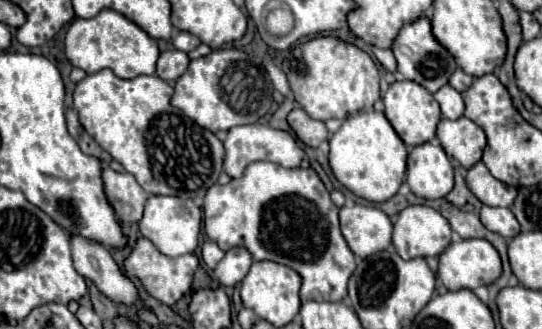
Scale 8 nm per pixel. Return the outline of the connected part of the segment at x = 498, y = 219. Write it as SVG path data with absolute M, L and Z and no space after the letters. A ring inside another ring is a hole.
M482 206L480 210L482 224L490 230L496 232L504 238L514 238L520 232L520 224L514 218L510 208L492 208L492 206Z

